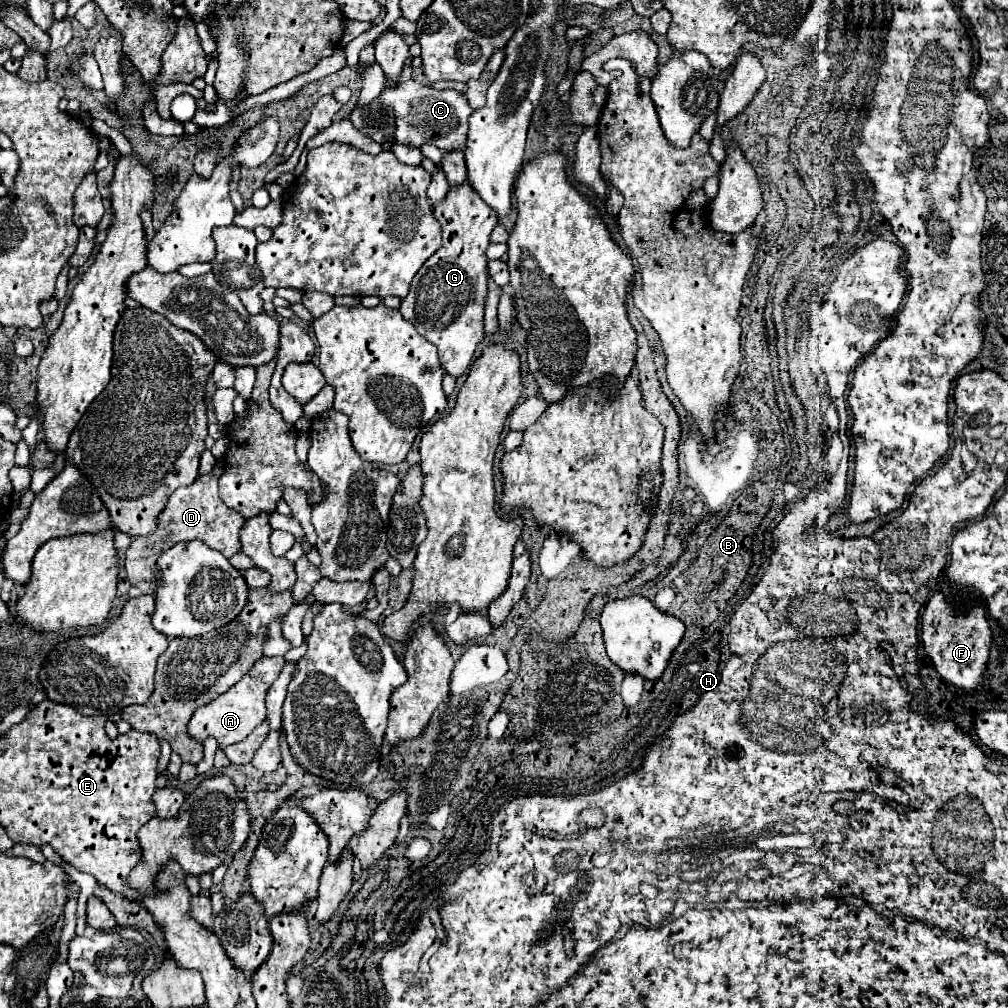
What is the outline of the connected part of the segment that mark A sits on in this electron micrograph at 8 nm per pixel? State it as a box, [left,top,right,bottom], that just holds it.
[188,656,284,748]

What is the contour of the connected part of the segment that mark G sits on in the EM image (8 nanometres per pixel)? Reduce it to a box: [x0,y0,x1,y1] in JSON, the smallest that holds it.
[402,182,508,378]

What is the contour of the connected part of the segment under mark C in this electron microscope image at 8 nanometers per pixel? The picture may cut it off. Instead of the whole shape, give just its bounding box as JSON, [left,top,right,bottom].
[380,80,472,150]

